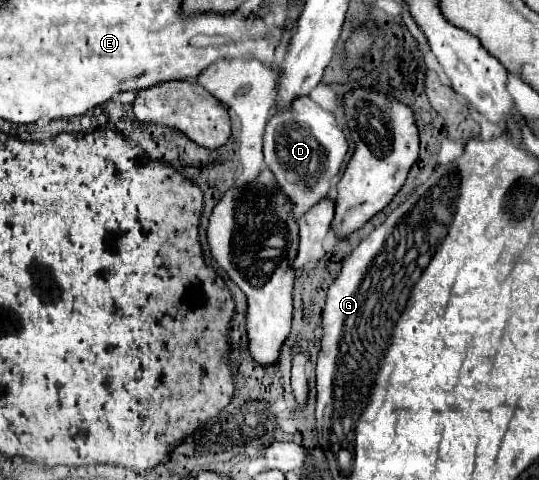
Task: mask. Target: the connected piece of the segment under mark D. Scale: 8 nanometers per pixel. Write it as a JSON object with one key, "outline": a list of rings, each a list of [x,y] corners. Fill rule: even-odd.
{"outline":[[[296,97],[292,109],[274,113],[264,129],[264,159],[268,169],[276,175],[278,185],[294,203],[292,215],[300,219],[314,203],[330,193],[330,179],[340,171],[348,143],[344,131],[338,127],[334,115],[314,103],[310,97]]]}

